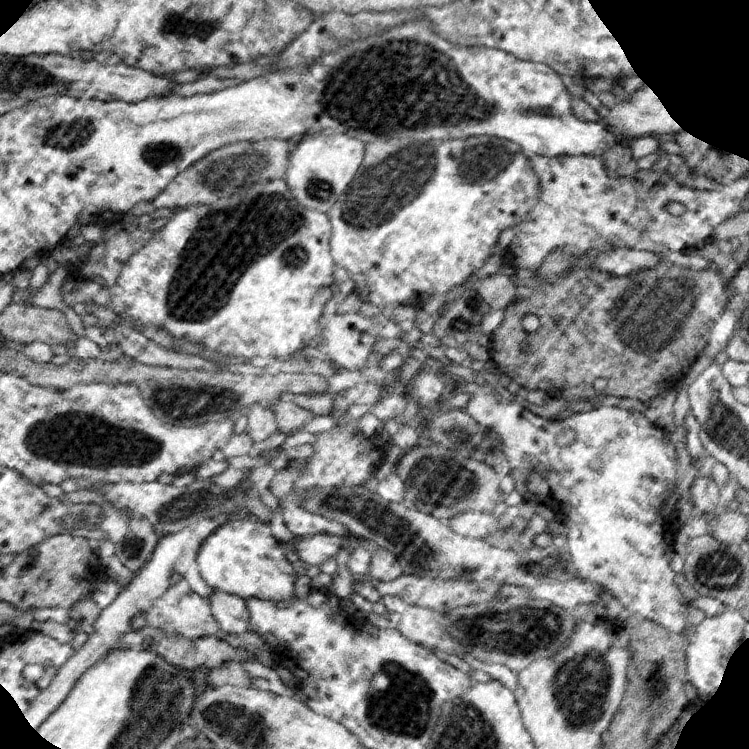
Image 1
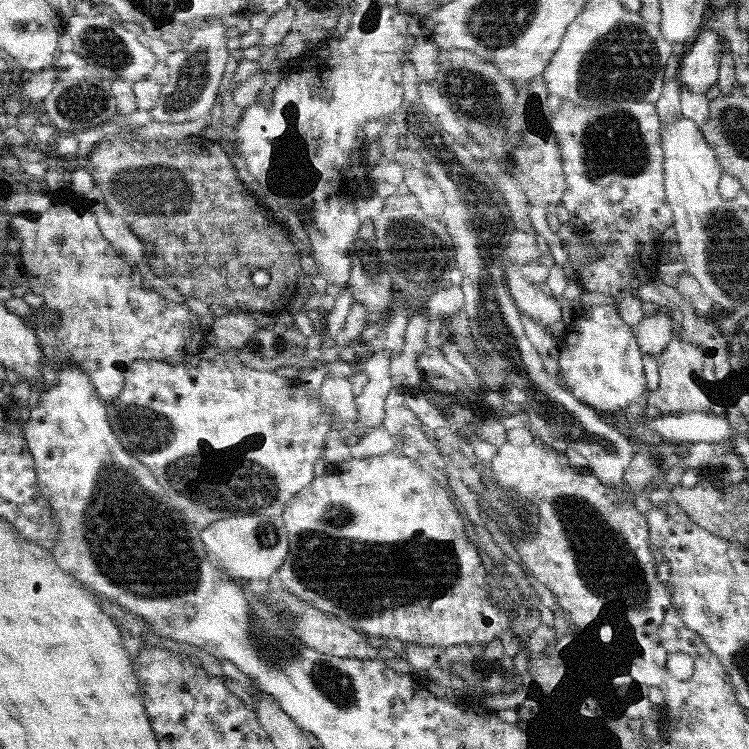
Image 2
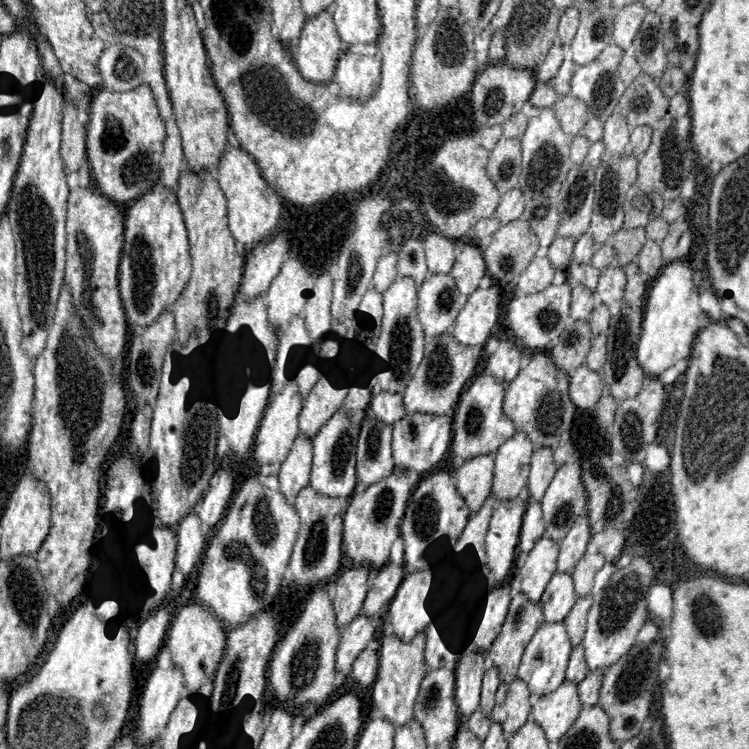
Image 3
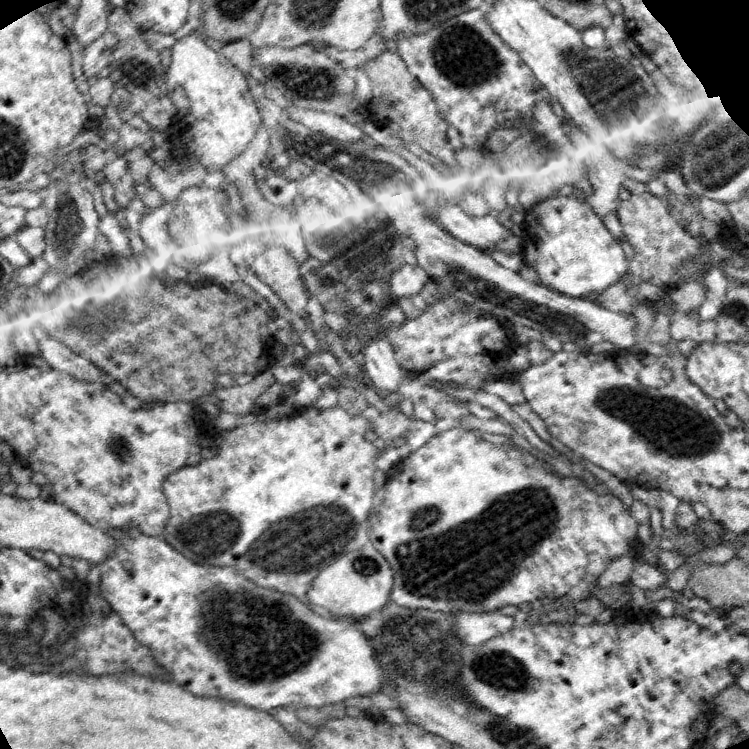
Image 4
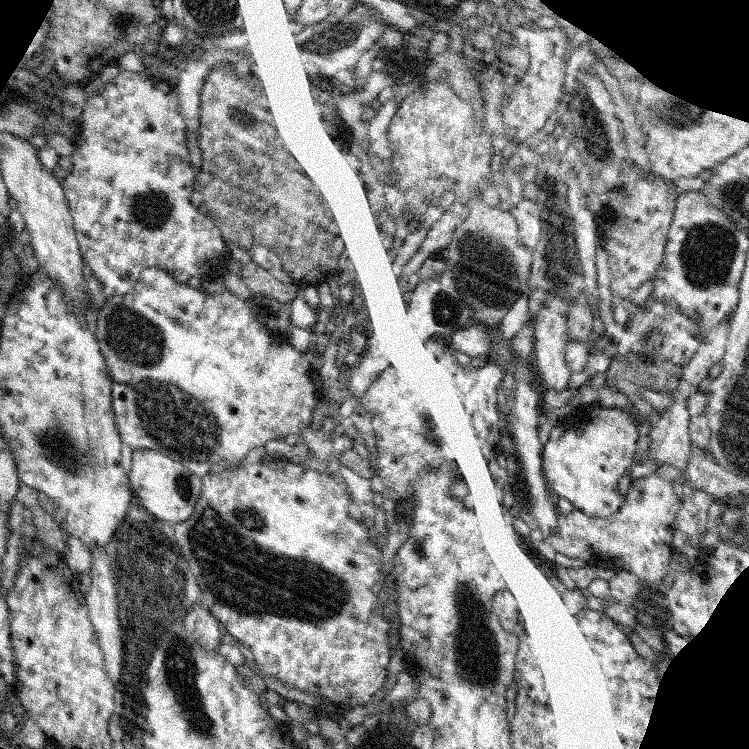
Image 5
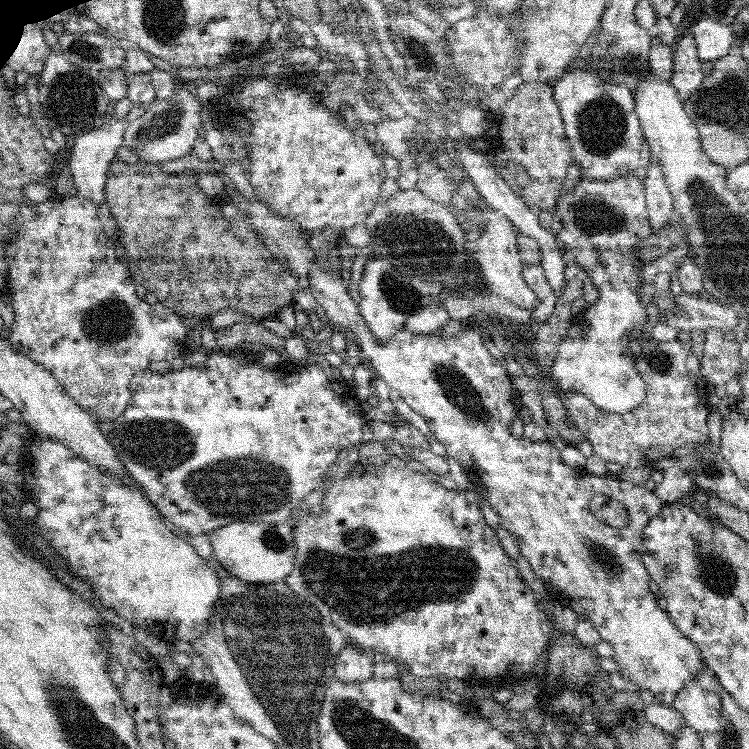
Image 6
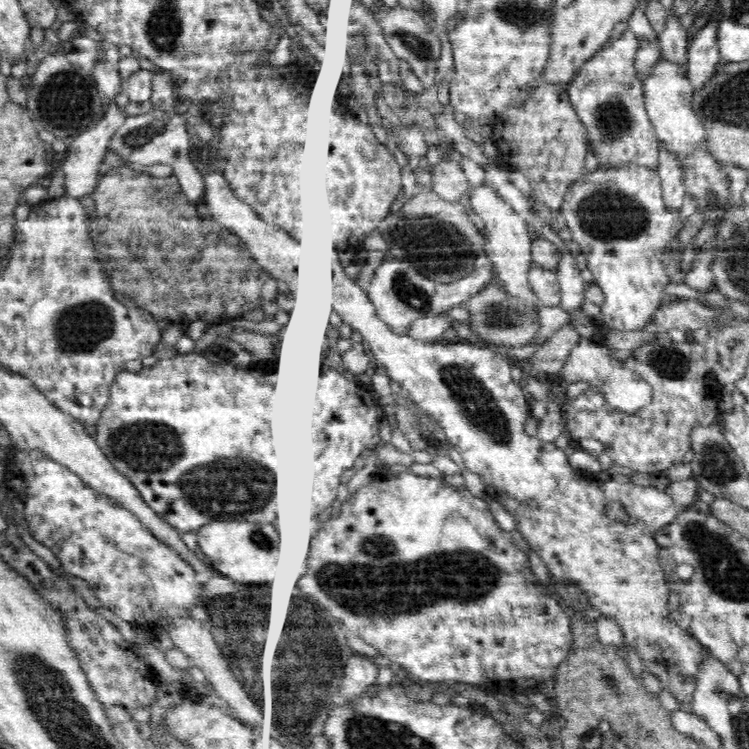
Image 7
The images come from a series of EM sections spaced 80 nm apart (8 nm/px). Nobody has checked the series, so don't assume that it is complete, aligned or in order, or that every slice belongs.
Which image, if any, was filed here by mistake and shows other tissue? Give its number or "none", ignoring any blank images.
3

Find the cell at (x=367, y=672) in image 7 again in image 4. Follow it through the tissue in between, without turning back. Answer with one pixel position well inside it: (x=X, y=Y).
(x=475, y=629)

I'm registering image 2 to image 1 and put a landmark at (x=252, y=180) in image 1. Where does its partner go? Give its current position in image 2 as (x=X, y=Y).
(x=298, y=591)

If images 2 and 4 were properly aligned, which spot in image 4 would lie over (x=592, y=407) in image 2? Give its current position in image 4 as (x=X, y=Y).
(x=586, y=297)

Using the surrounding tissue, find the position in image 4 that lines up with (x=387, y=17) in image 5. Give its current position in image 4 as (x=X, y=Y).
(x=77, y=190)

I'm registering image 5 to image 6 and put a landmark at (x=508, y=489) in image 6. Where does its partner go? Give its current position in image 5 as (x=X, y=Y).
(x=424, y=545)

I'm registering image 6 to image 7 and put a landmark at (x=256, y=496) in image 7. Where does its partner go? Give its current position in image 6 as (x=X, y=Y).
(x=273, y=498)

